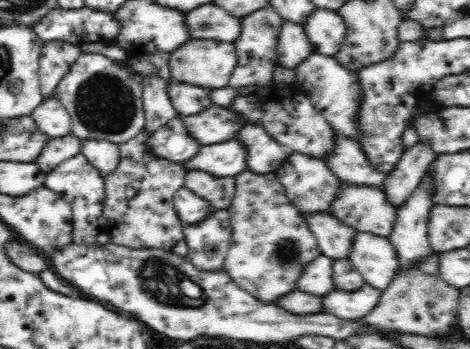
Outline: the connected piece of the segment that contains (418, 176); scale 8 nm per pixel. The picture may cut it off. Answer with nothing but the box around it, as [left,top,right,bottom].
[382,141,436,208]

